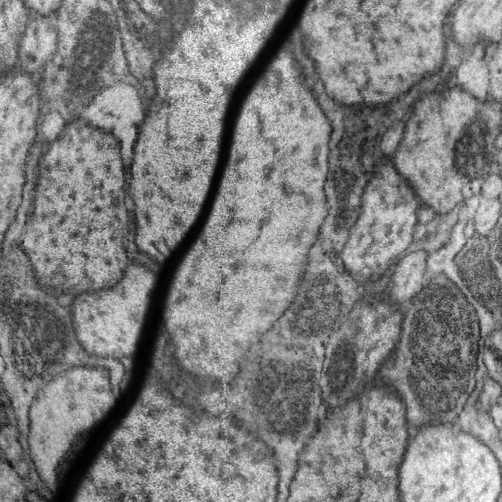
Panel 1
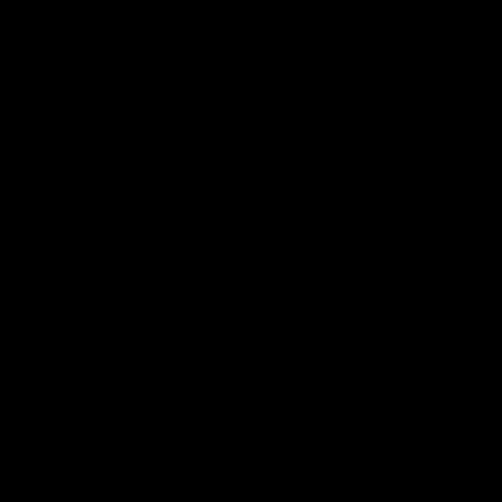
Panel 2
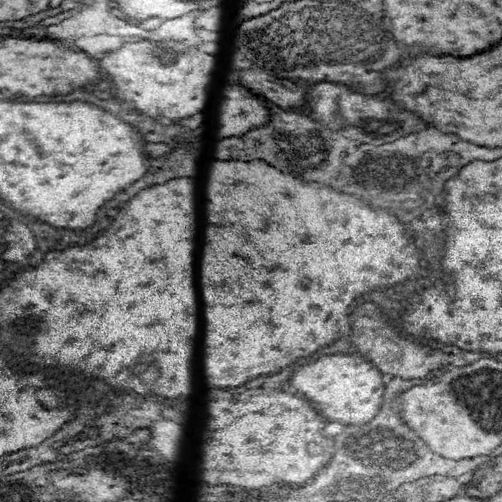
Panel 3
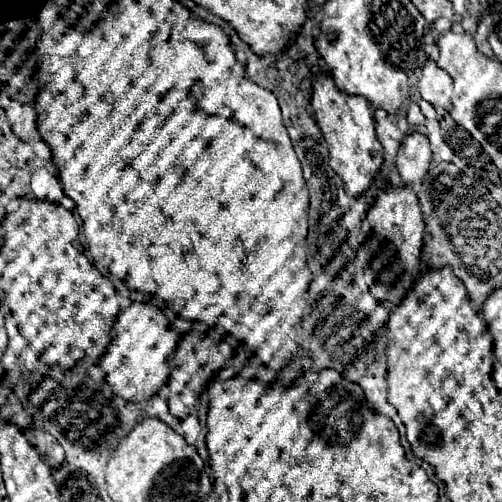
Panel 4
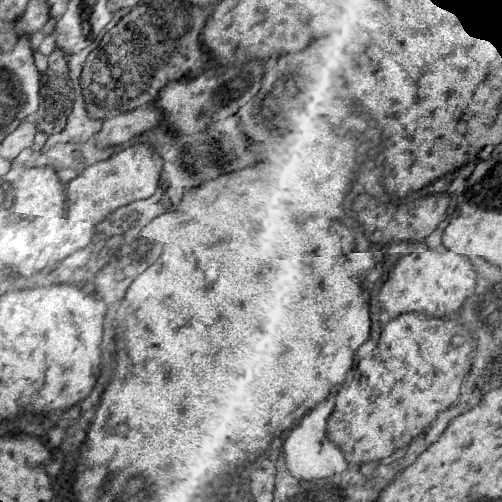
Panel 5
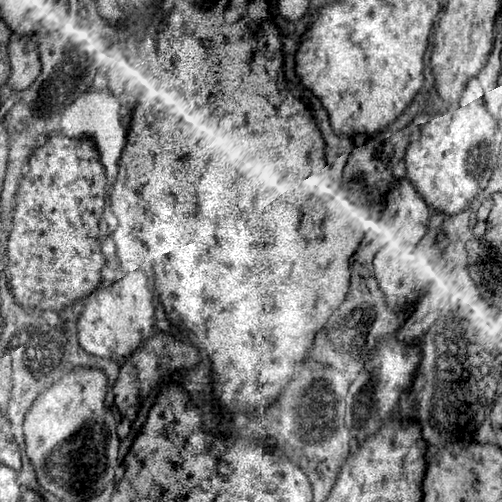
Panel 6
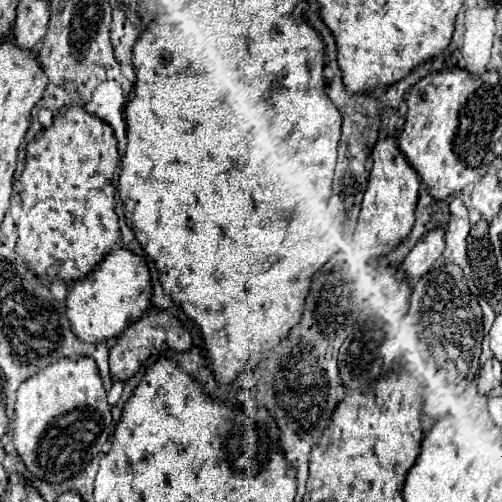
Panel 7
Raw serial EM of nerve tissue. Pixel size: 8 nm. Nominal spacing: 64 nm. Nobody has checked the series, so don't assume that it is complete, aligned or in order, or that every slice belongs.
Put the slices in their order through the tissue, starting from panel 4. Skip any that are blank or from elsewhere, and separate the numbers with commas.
4, 7, 1, 5, 6, 3

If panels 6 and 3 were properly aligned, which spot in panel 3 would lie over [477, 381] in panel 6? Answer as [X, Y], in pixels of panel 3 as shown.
[316, 19]

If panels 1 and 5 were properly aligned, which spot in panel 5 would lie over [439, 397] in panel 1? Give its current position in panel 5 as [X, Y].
[159, 27]

